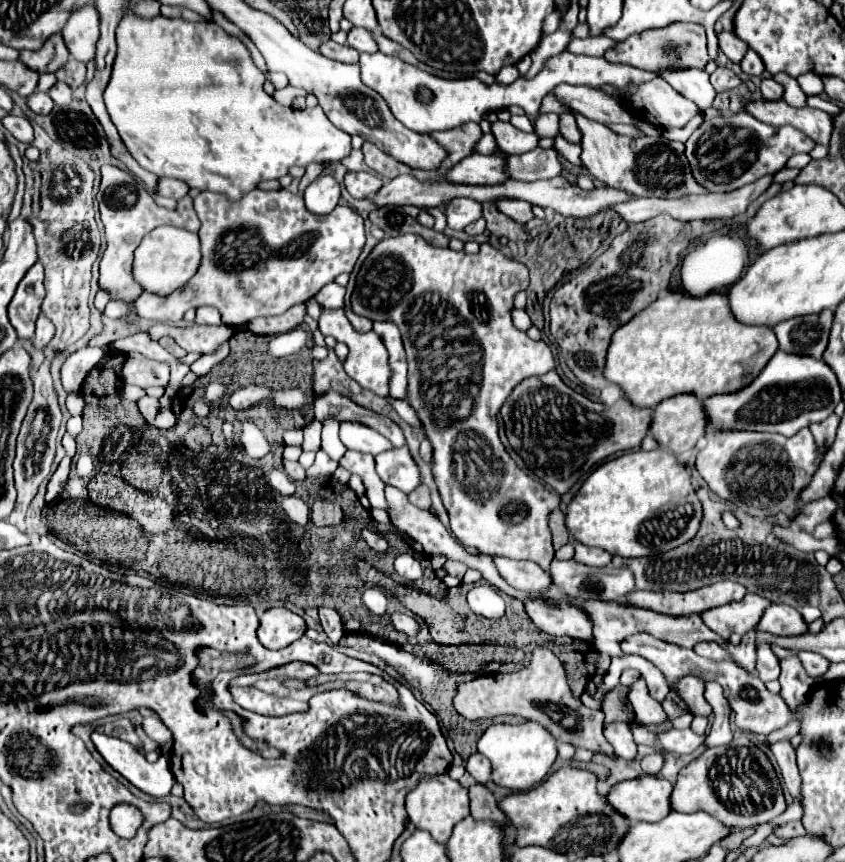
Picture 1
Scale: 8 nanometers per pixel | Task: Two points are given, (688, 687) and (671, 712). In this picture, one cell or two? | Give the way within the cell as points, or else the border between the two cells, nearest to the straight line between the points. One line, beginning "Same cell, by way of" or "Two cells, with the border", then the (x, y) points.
Two cells, with the border (674, 690), (681, 697), (681, 700), (684, 700), (685, 704), (689, 706), (691, 712)

